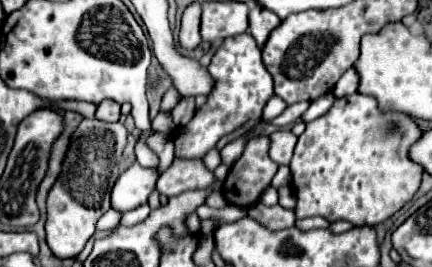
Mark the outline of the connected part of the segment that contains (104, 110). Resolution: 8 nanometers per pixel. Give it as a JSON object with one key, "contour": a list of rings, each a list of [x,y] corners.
{"contour":[[[102,101],[98,105],[98,111],[96,111],[96,117],[100,121],[106,121],[106,123],[112,123],[112,121],[118,121],[120,119],[120,105],[116,101]]]}

